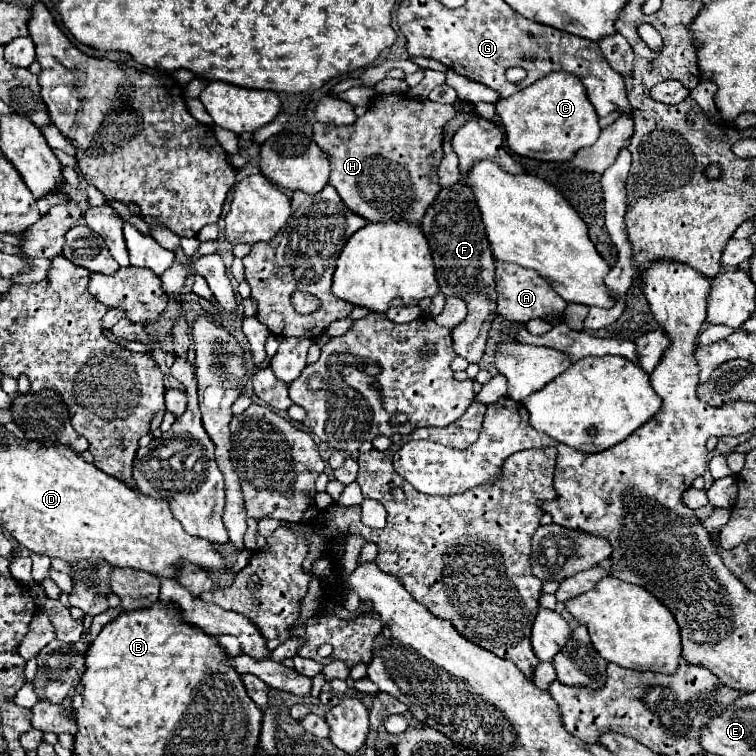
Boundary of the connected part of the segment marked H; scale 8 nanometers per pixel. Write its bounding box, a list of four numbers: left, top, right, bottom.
[314,95,454,223]

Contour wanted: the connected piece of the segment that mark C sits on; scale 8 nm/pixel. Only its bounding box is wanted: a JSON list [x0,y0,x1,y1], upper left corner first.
[496,71,600,161]

